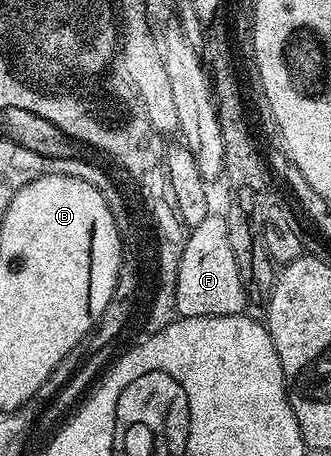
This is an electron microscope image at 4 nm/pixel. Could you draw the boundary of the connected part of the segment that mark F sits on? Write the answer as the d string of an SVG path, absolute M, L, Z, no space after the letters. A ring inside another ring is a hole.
M206 214L205 219L188 232L182 260L179 261L175 301L178 316L182 319L240 315L247 307L239 265L231 249L231 237L227 237L227 221L224 214L213 214Z

